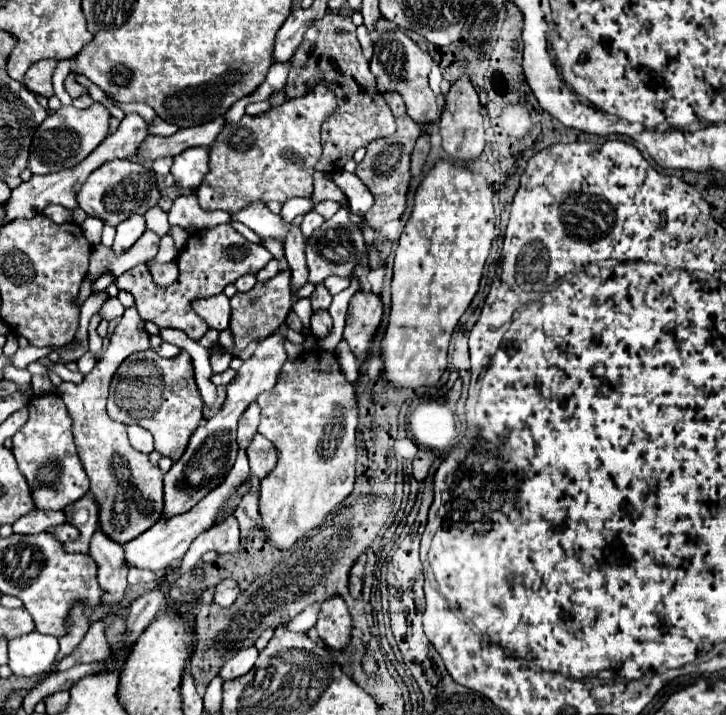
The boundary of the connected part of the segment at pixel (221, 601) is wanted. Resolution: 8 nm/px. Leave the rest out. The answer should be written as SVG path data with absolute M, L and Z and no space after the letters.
M221 580L215 590L215 604L229 608L239 596L239 586L235 580Z

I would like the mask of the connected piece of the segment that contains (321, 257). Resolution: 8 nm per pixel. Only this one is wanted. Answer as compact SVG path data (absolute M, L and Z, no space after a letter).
M341 208L331 220L323 222L319 230L315 230L305 240L305 256L307 256L307 268L309 268L309 282L319 284L327 276L351 276L351 268L355 268L355 260L363 256L365 242L361 236L361 230L349 220L347 208Z

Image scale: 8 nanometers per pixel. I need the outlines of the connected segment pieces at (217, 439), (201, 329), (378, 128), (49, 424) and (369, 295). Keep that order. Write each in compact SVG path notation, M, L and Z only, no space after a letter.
M281 334L261 340L257 350L253 352L253 356L249 360L245 360L239 370L235 370L237 374L227 384L227 396L225 396L221 410L193 432L185 454L165 474L165 512L163 512L163 516L175 516L175 514L187 512L203 496L207 496L207 492L211 492L213 488L217 488L223 482L223 478L235 464L235 456L237 456L237 420L247 410L247 406L257 400L257 396L261 392L267 392L275 386L281 366L287 360L283 342L285 342L285 338Z
M221 224L209 230L195 230L189 236L189 240L185 242L177 258L179 278L173 284L157 286L149 276L149 270L145 264L139 264L139 268L131 268L131 272L125 272L123 276L113 278L113 284L119 290L133 294L141 320L153 322L159 328L183 330L191 340L197 342L205 336L209 326L199 314L195 314L193 302L199 298L211 298L215 294L221 294L227 284L235 284L239 276L257 274L269 260L273 260L273 256L267 248L245 240L233 226Z
M345 10L327 12L305 32L303 42L297 46L291 60L289 78L285 84L285 100L305 96L307 88L317 86L317 82L333 88L337 96L335 112L321 126L323 154L315 164L317 172L333 174L353 158L357 148L363 148L377 138L387 138L395 132L395 118L383 96L377 92L375 76L371 74L369 62L363 56L361 44L355 36L355 24Z
M59 394L33 396L27 404L29 420L13 436L13 454L17 466L25 476L31 498L37 510L63 510L65 506L77 502L89 490L89 478L79 460L73 434L71 434L71 416Z
M357 292L349 302L347 324L343 332L343 340L349 344L351 352L355 354L359 366L365 362L369 354L371 340L381 326L381 298L373 292Z

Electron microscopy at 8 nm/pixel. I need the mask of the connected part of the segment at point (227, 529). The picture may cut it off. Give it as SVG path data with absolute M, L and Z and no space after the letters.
M235 516L221 518L211 528L207 528L203 532L203 536L199 534L193 540L191 548L185 552L181 562L177 562L173 572L177 576L189 572L199 562L199 558L209 550L213 550L217 554L225 554L225 552L235 552L237 548L239 548L239 524L237 524Z

